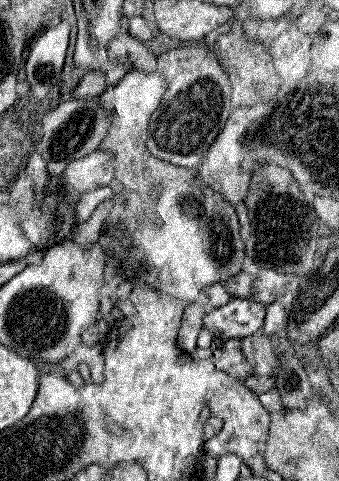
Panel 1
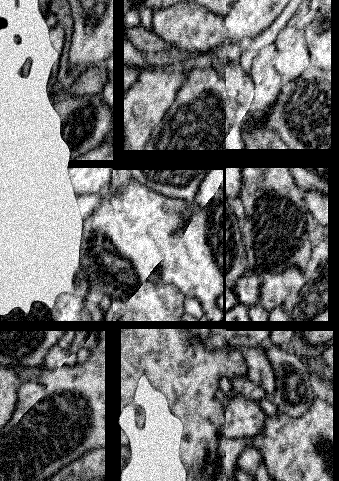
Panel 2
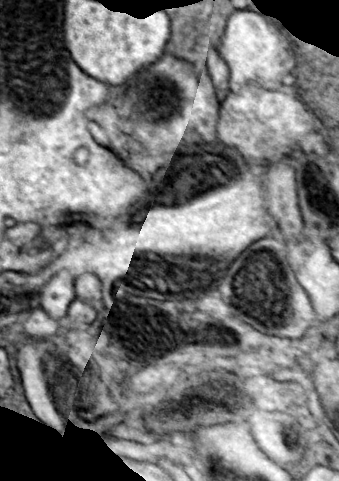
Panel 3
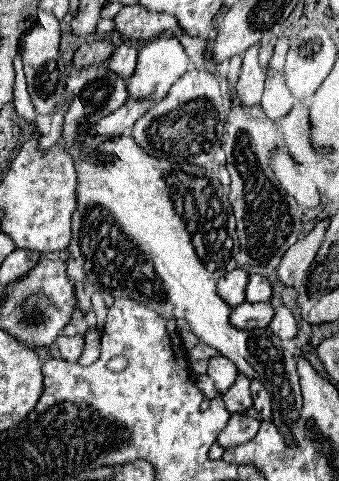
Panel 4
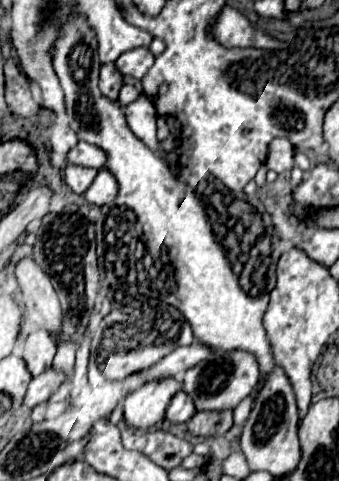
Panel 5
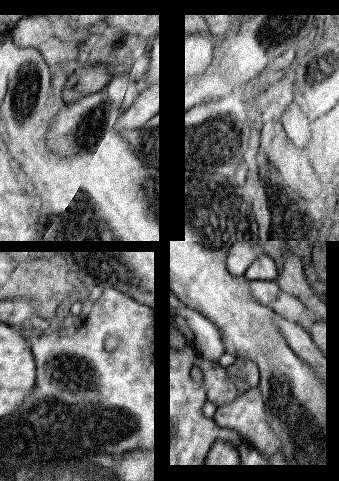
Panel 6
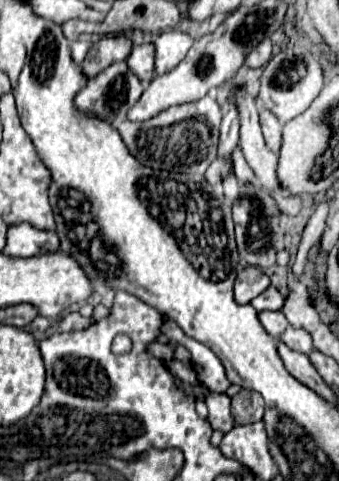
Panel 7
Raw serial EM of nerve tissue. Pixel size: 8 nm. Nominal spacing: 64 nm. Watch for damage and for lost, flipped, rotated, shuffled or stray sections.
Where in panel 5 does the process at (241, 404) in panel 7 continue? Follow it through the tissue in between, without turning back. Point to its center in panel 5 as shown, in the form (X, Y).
(109, 81)

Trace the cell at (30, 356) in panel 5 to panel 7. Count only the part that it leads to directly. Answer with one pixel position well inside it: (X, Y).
(273, 130)

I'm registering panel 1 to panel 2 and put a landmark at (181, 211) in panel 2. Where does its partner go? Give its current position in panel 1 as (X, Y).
(191, 180)

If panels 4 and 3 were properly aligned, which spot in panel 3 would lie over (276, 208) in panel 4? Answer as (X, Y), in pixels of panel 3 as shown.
(152, 342)

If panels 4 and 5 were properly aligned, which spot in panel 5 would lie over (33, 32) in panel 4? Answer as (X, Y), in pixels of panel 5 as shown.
(276, 469)

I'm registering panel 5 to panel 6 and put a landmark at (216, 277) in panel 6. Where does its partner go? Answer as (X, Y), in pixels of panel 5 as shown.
(125, 176)

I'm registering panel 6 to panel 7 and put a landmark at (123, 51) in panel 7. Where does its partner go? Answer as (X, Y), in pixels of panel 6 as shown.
(104, 79)

